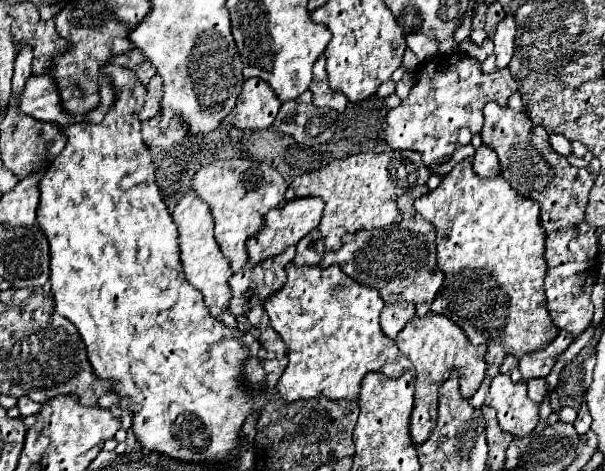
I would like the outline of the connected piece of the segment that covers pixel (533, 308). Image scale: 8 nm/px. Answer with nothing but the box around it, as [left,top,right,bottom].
[415,160,559,366]

